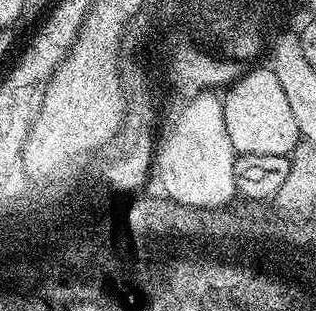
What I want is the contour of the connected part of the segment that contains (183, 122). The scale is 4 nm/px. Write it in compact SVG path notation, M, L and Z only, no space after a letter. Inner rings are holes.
M208 91L199 94L195 99L186 103L185 108L178 111L173 117L173 125L166 130L165 133L160 133L159 143L155 148L155 180L162 184L167 189L167 194L177 203L181 203L185 207L190 207L193 204L208 204L211 210L218 210L235 200L237 196L237 187L235 186L235 158L238 153L234 152L231 146L231 137L227 135L227 122L223 122L223 106L221 105L222 97L216 91Z

